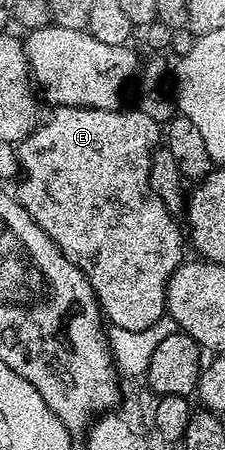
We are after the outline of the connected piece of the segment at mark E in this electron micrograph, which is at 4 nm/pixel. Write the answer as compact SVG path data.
M59 105L53 110L50 118L43 120L37 129L34 129L24 140L17 142L18 168L20 180L17 182L16 196L18 202L32 215L32 219L45 231L56 243L56 247L65 257L80 270L88 279L88 283L94 289L98 300L98 307L102 310L105 320L110 325L120 327L124 331L144 331L144 327L152 327L164 316L166 311L166 284L170 281L171 274L179 265L183 264L182 241L184 245L184 233L178 230L175 214L170 213L164 207L160 195L152 191L152 183L148 179L150 170L150 157L154 150L159 148L160 138L163 136L163 126L156 120L144 115L137 107L119 107L116 109L90 109L89 107L72 107L71 105Z

